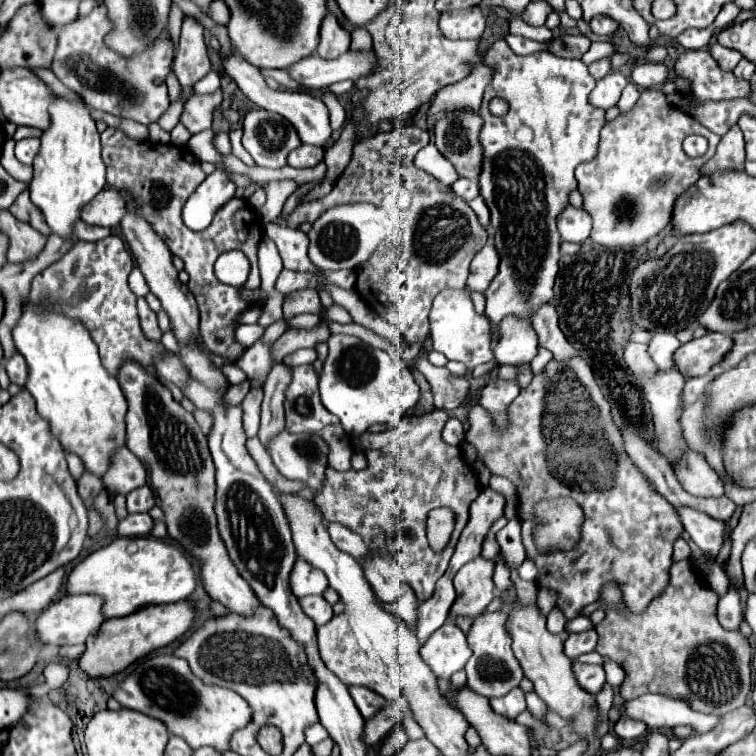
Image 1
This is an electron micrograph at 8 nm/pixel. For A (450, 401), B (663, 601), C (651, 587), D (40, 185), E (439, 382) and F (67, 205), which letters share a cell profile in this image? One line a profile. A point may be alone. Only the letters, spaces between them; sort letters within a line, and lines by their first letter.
A E
B
C
D F

